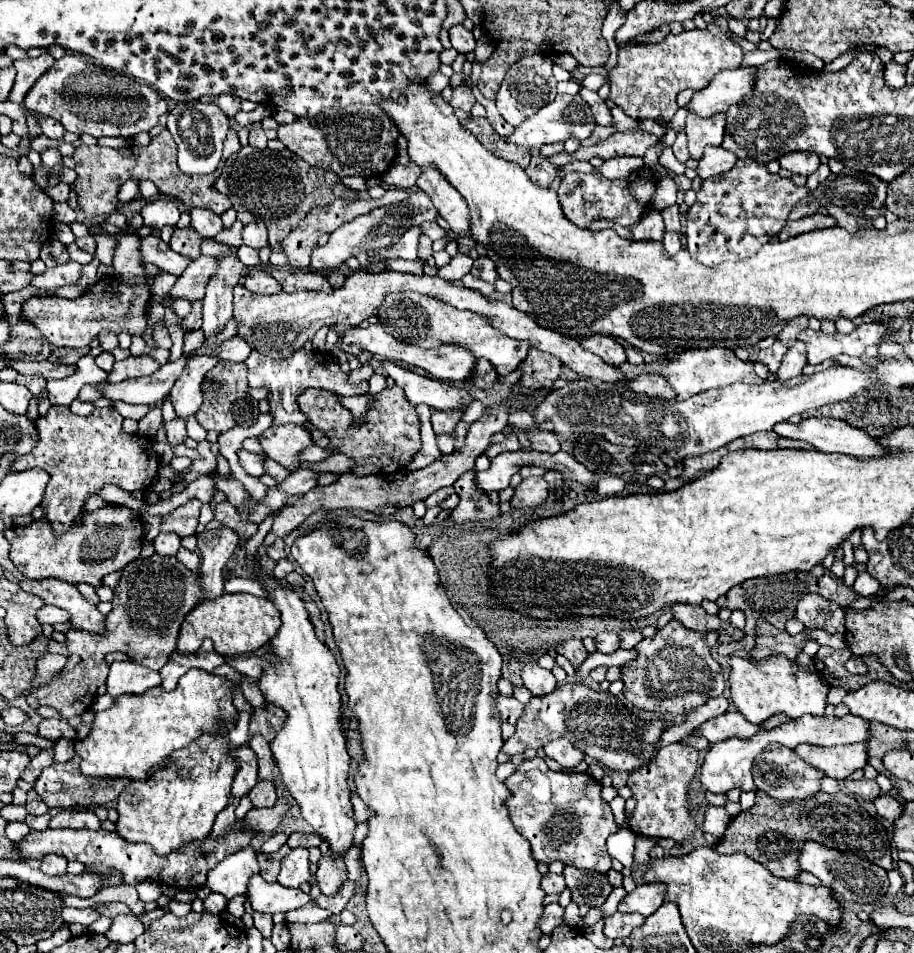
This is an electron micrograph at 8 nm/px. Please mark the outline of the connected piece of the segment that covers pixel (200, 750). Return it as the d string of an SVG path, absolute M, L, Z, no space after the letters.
M224 731L214 735L202 735L186 749L176 751L174 763L164 769L158 769L148 781L132 781L118 797L116 811L120 817L116 821L116 833L132 843L148 843L156 855L168 855L172 851L178 851L182 845L208 837L216 815L228 805L230 785L238 769L238 765L230 759L230 751L224 747L226 743L228 737Z

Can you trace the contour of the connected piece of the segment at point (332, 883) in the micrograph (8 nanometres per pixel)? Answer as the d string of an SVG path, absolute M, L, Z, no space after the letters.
M332 853L324 855L318 861L318 871L316 871L318 887L324 895L336 895L346 881L346 865L342 859L334 859Z

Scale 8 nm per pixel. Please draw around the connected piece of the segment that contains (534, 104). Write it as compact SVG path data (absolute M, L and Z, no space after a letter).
M530 55L530 57L520 59L506 71L504 83L496 97L496 105L502 113L502 117L510 125L518 127L532 113L536 113L538 109L548 105L548 101L554 101L554 97L556 97L556 79L552 75L552 59L546 55Z

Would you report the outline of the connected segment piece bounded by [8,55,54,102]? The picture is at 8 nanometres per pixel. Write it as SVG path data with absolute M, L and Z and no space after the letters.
M40 55L36 59L18 59L14 61L14 67L18 71L16 75L16 83L12 87L12 93L8 95L8 101L23 102L24 95L28 93L28 89L38 81L38 77L42 73L46 73L50 67L54 65L54 57L52 55Z

